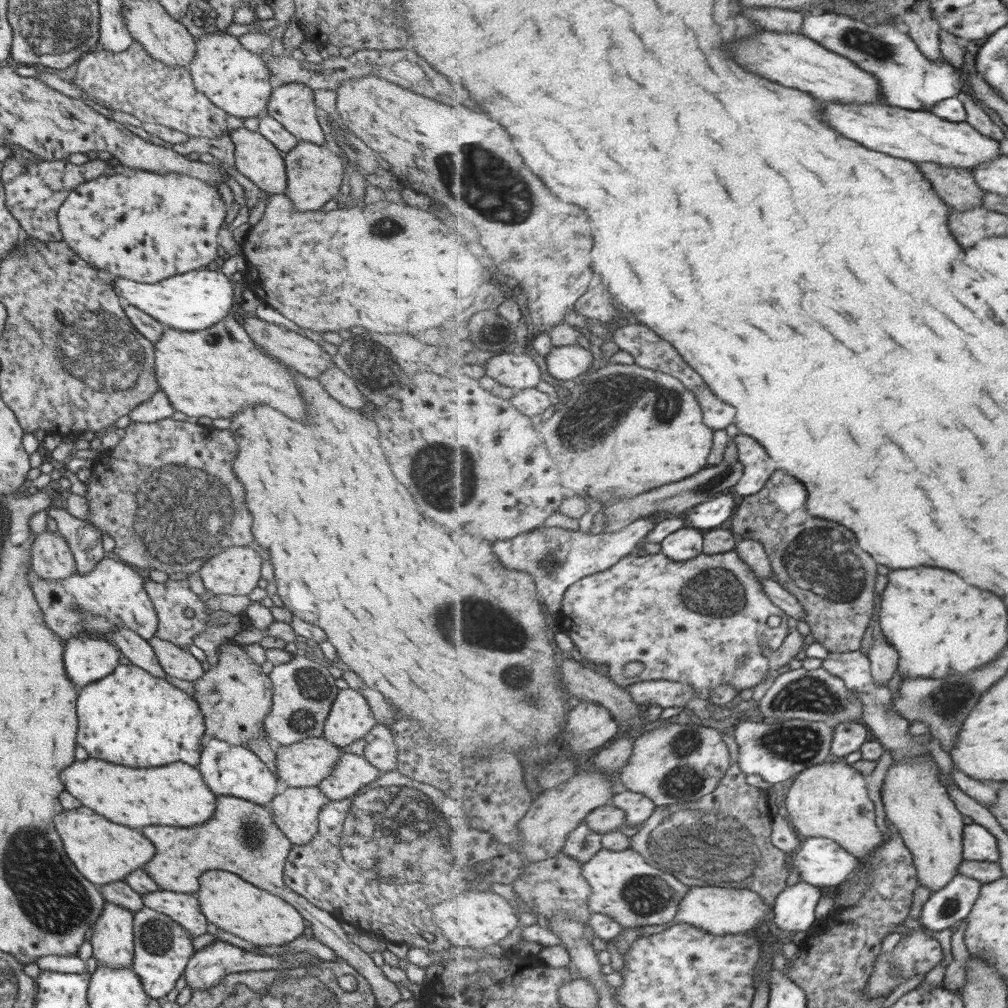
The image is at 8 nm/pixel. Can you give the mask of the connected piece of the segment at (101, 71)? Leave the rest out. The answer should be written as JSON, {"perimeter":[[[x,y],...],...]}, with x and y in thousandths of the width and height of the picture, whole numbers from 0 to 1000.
{"perimeter":[[[131,42],[123,54],[108,54],[102,48],[83,53],[59,75],[74,83],[92,101],[108,110],[118,109],[134,115],[140,122],[154,122],[182,131],[187,136],[214,138],[224,131],[226,113],[215,107],[190,82],[188,70],[180,65],[166,65],[150,55],[136,42]]]}

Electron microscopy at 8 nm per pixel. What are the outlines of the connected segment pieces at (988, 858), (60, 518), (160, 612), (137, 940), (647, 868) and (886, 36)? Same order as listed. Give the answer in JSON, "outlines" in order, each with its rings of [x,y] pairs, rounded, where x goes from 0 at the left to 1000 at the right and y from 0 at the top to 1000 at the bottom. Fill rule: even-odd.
{"outlines":[[[[967,815],[956,822],[956,853],[989,856],[992,837],[983,824]]],[[[49,501],[45,512],[53,514],[57,528],[70,547],[76,569],[85,569],[106,550],[100,545],[100,528],[86,516],[70,512],[65,504]]],[[[147,573],[143,575],[142,581],[148,595],[151,597],[156,612],[156,623],[152,631],[171,637],[178,643],[182,644],[187,639],[190,639],[189,634],[201,627],[205,622],[216,619],[221,620],[223,617],[220,604],[217,601],[214,601],[212,613],[207,612],[201,598],[195,593],[196,590],[188,585],[184,576],[177,577],[168,574],[162,578],[154,578]],[[187,603],[192,607],[191,612],[187,613],[184,610],[184,605]]],[[[141,900],[132,905],[131,910],[131,962],[140,973],[144,986],[158,992],[172,980],[174,972],[183,964],[187,950],[192,945],[189,930],[181,919],[155,903]]],[[[598,841],[586,854],[579,857],[579,869],[587,879],[588,906],[606,909],[615,915],[619,921],[631,921],[634,919],[652,919],[668,916],[671,912],[676,895],[685,884],[684,877],[672,873],[670,869],[646,859],[638,848],[630,843],[606,844]]],[[[830,13],[801,16],[796,33],[822,50],[845,59],[855,68],[872,78],[876,103],[904,109],[922,110],[934,100],[939,100],[958,87],[955,71],[934,57],[925,61],[899,31],[886,24],[871,23],[864,26],[846,16]]]]}

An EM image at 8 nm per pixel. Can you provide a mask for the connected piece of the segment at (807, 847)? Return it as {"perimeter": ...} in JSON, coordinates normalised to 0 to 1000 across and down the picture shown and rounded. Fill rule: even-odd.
{"perimeter":[[[802,831],[798,833],[793,845],[783,850],[783,860],[791,861],[795,865],[795,874],[803,875],[803,877],[812,880],[831,880],[837,877],[847,870],[850,858],[854,858],[852,852],[822,831]]]}

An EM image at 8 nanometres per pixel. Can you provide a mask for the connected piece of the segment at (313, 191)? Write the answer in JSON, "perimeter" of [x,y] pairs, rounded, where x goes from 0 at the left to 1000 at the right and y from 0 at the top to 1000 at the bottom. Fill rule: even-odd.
{"perimeter":[[[296,140],[291,147],[281,153],[284,187],[281,192],[287,196],[295,209],[312,209],[328,198],[336,190],[336,184],[341,180],[343,168],[339,159],[329,153],[321,144]]]}

